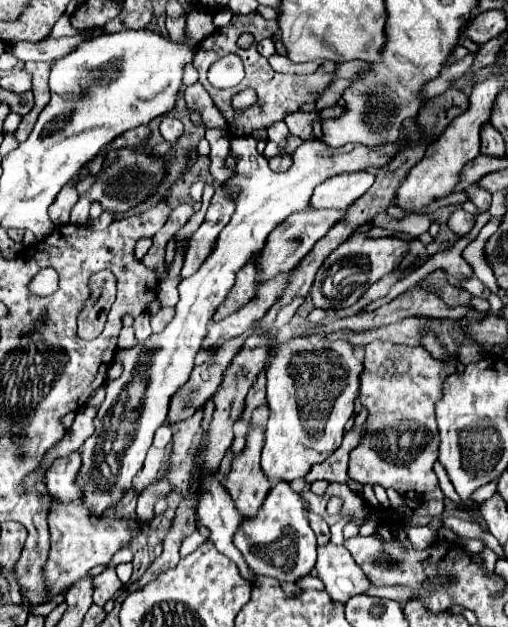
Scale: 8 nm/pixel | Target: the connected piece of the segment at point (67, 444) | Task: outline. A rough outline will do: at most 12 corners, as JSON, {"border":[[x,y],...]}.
{"border":[[98,407],[78,409],[62,443],[48,453],[46,465],[78,451],[94,433]]}

